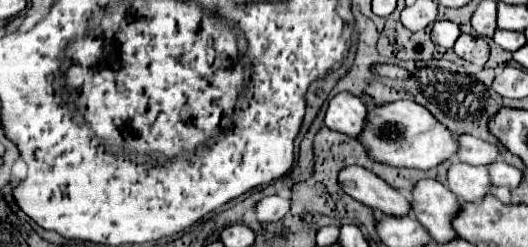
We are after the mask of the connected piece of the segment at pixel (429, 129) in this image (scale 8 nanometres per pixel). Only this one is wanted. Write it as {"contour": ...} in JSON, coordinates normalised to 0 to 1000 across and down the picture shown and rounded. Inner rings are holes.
{"contour":[[[754,405],[705,445],[697,462],[697,510],[678,567],[686,567],[686,583],[701,607],[705,640],[716,640],[716,656],[735,672],[814,688],[867,623],[867,559],[860,559],[856,534],[837,510],[803,429],[780,405]]]}

